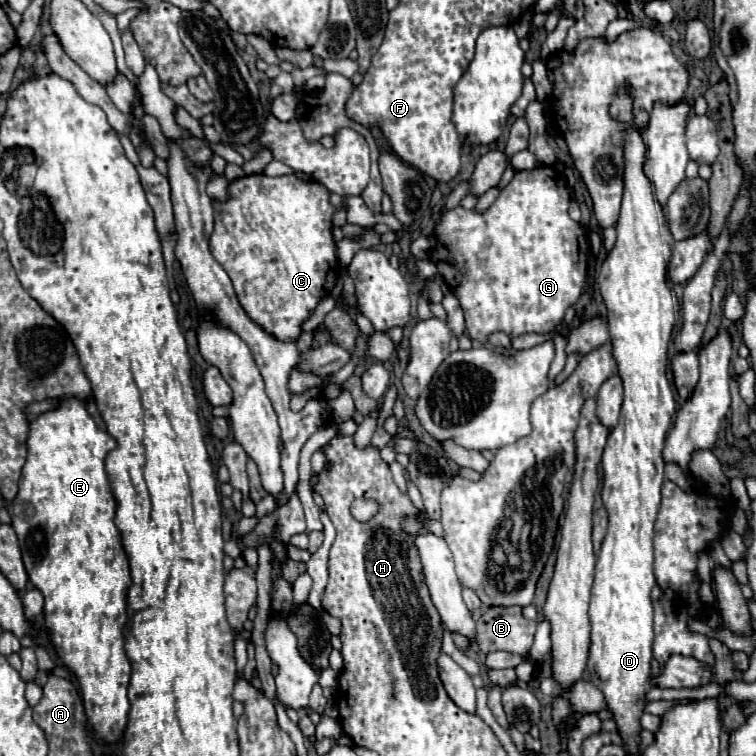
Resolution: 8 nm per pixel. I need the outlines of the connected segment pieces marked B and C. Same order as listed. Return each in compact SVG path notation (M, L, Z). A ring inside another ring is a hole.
M487 608L477 620L477 646L481 652L505 650L511 654L529 654L537 622L527 620L521 608Z
M249 174L243 178L235 178L227 186L227 200L213 200L215 208L215 230L209 238L209 250L213 258L225 268L229 274L233 288L237 292L239 304L259 324L267 334L281 342L293 342L303 332L303 322L315 312L319 300L331 294L337 276L337 246L333 240L333 214L337 208L331 204L331 192L315 182L301 180L295 174L287 176L265 176L265 174ZM255 188L267 188L255 198Z

